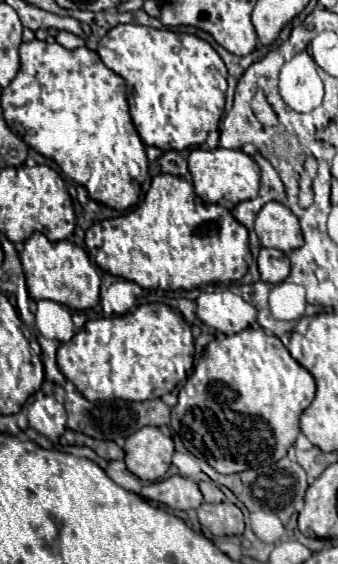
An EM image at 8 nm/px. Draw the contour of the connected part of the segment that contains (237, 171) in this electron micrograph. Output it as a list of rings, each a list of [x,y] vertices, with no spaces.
[[[217,147],[217,149],[193,149],[191,155],[189,155],[189,171],[193,175],[193,185],[195,185],[195,193],[203,199],[203,201],[209,201],[209,203],[219,203],[219,205],[225,205],[227,201],[231,203],[241,203],[241,201],[247,201],[247,199],[255,199],[257,197],[257,191],[259,191],[259,165],[243,151],[239,149],[223,149],[223,147]]]

